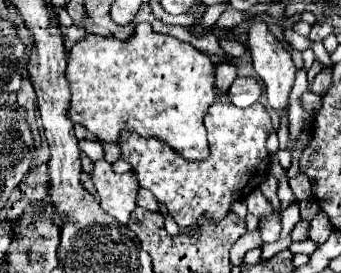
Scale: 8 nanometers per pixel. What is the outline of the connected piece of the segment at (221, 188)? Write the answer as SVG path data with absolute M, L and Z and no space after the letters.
M220 97L208 109L204 125L210 141L210 157L204 161L184 161L160 139L144 139L136 133L124 133L124 141L120 143L122 159L132 165L140 187L150 189L156 199L166 205L168 213L176 219L180 229L196 223L202 213L206 219L216 221L230 213L232 201L244 199L266 179L270 163L266 139L272 133L272 123L268 111L260 103L254 103L248 109L240 109L226 97Z

